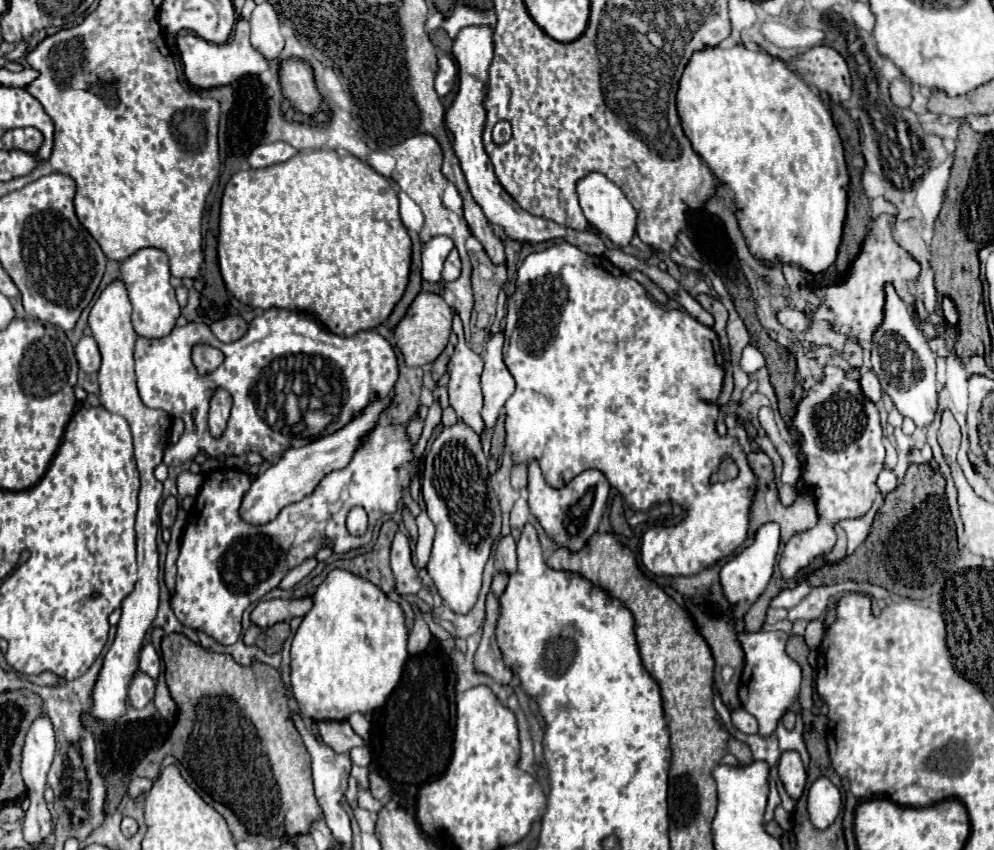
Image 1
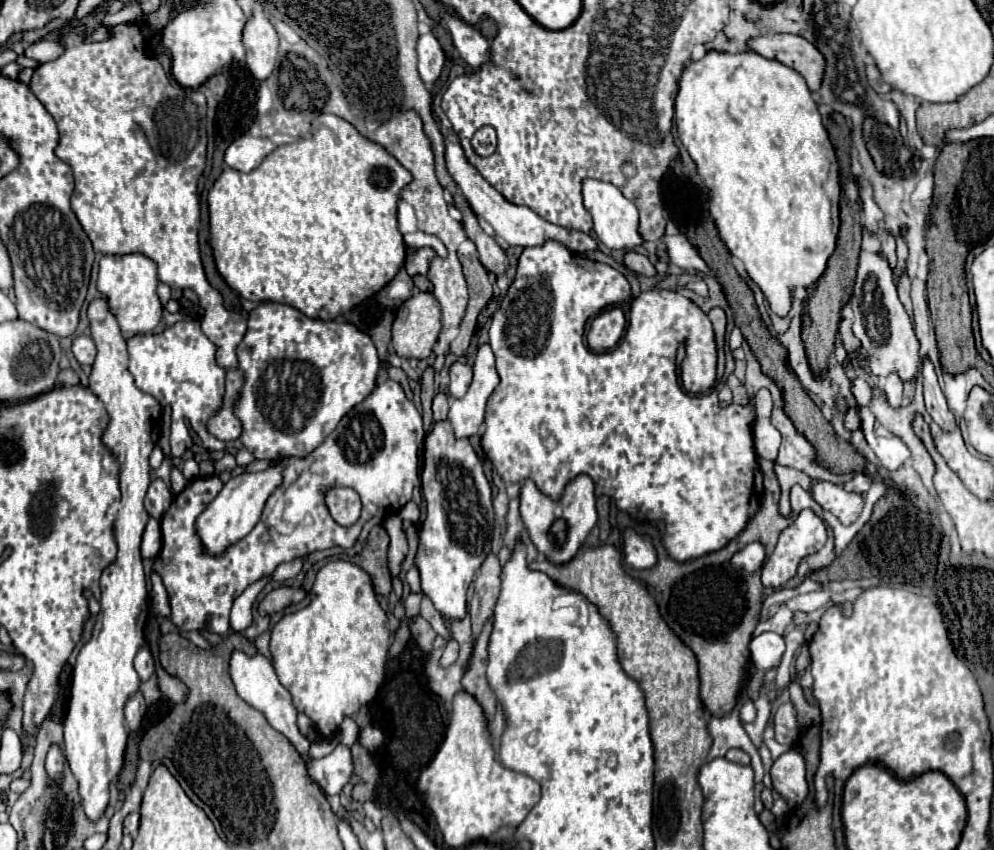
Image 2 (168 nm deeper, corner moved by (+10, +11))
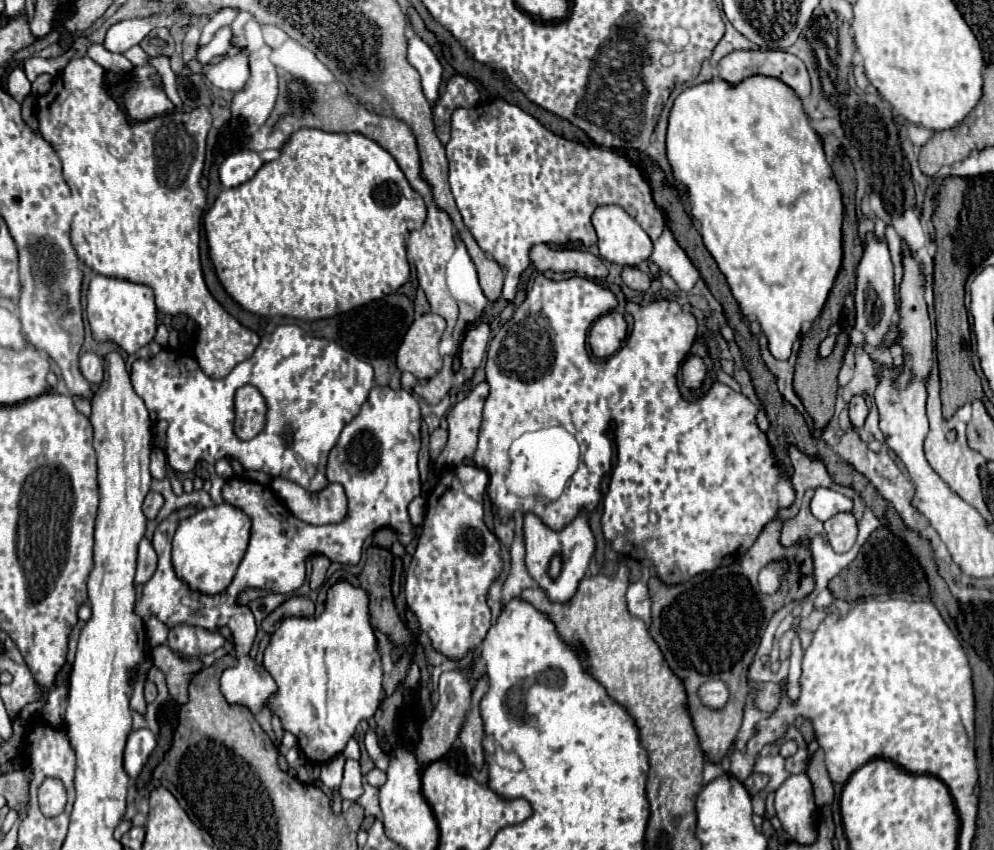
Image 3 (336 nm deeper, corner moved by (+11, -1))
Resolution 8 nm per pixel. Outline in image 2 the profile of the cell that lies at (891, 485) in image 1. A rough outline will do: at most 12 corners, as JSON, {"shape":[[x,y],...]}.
{"shape":[[856,472],[854,478],[844,484],[846,490],[864,492],[870,488],[872,478]]}

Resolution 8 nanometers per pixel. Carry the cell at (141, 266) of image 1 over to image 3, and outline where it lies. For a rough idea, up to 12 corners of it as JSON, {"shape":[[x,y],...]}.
{"shape":[[95,274],[87,320],[97,342],[135,354],[155,338],[153,290]]}

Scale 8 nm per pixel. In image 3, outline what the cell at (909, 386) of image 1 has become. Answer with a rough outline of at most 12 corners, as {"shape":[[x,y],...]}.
{"shape":[[867,232],[855,328],[877,348],[897,310],[887,242]]}

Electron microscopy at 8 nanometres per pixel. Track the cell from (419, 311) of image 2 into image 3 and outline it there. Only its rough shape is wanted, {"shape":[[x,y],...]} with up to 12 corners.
{"shape":[[419,316],[407,330],[397,368],[417,380],[443,364],[445,320]]}

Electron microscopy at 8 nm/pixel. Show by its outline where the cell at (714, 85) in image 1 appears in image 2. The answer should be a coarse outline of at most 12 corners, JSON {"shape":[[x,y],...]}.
{"shape":[[684,66],[682,144],[778,316],[834,252],[838,160],[804,78]]}

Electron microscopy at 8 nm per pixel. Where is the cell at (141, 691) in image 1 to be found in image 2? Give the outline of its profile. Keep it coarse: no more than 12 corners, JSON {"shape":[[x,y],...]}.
{"shape":[[134,692],[124,706],[126,724],[138,730],[146,710],[142,692]]}

